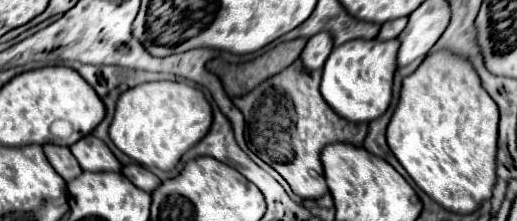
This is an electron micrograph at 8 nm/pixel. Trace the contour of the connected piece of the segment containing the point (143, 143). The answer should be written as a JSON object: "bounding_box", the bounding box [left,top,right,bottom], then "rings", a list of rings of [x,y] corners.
{"bounding_box":[110,82,212,170],"rings":[[[148,82],[126,90],[110,124],[112,142],[146,168],[174,170],[182,154],[200,142],[212,124],[212,110],[204,94],[184,82]]]}

